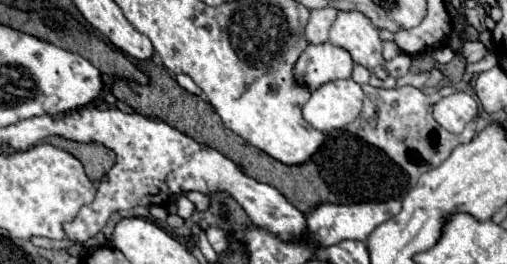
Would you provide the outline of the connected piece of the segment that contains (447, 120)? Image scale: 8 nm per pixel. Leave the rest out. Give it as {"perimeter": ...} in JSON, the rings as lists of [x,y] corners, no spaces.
{"perimeter":[[[452,93],[434,105],[434,119],[450,133],[462,133],[478,113],[478,103],[468,93]]]}

